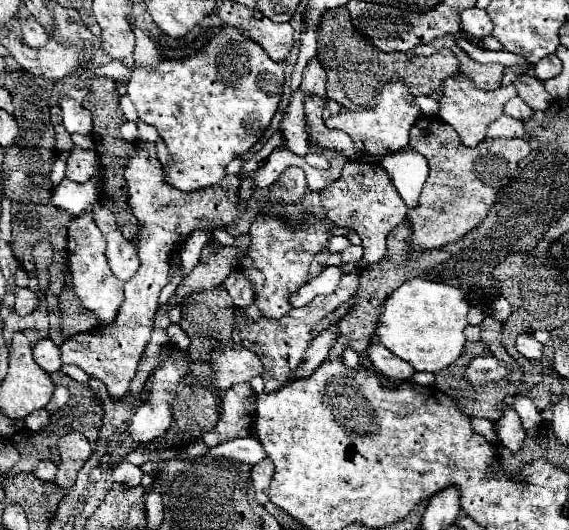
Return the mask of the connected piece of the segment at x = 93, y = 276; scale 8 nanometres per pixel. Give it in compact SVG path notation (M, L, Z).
M91 213L73 217L71 223L67 225L67 253L69 253L69 271L73 277L73 287L83 307L93 311L99 317L101 325L111 325L123 303L123 281L113 277L105 261L105 237L101 237L101 231L93 223Z

